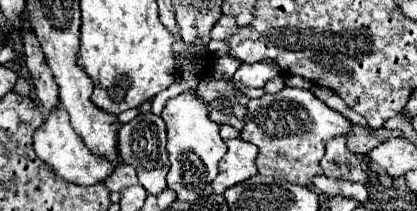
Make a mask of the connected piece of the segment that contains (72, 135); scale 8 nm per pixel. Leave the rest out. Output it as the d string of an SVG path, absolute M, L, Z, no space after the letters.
M56 107L48 113L48 117L44 119L44 123L36 129L34 133L34 151L36 155L46 161L48 165L52 165L52 169L56 171L58 177L70 181L70 183L76 183L76 185L94 185L98 181L104 181L112 171L114 171L114 161L106 159L106 157L100 157L100 155L94 155L84 143L82 139L78 139L80 135L72 129L70 125L70 117L68 117L68 111L64 107Z

